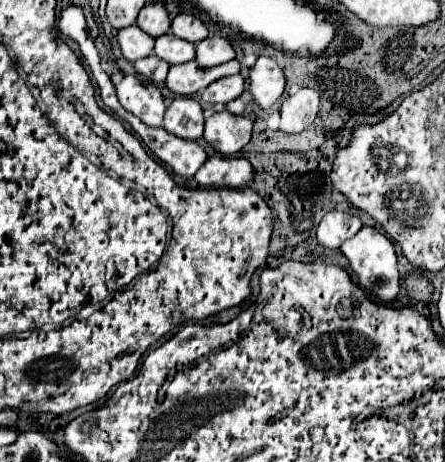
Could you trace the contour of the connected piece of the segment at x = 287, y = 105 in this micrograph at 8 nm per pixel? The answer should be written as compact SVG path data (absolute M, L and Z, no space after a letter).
M301 88L297 94L287 96L281 104L281 130L295 134L305 130L317 116L319 92L313 88Z

